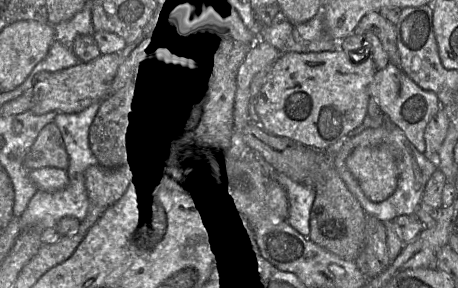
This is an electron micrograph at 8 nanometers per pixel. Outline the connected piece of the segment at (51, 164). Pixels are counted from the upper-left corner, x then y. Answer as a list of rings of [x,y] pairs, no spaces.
[[[52,122],[36,137],[24,158],[24,166],[31,172],[42,168],[67,170],[69,158],[58,127]]]

